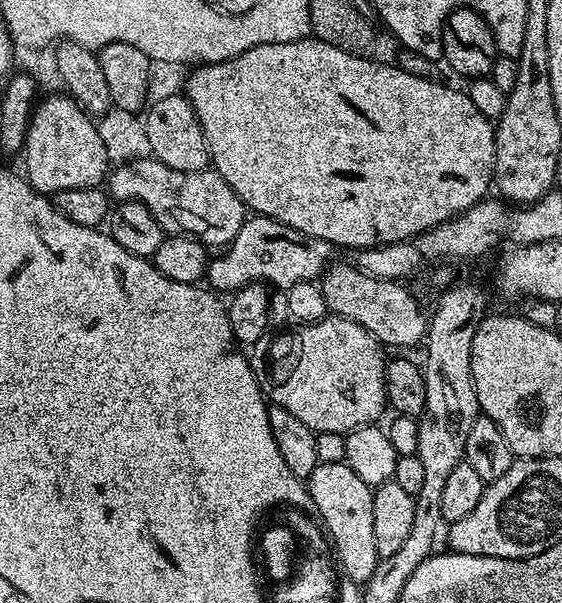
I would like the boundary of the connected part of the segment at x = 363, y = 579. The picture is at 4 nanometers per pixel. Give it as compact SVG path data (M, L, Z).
M343 461L318 464L307 480L307 489L311 500L315 500L315 508L319 508L321 524L335 551L341 573L358 584L369 582L379 561L371 513L374 487L363 484L363 480L359 480L359 476L355 476L355 472L351 472L351 468Z

